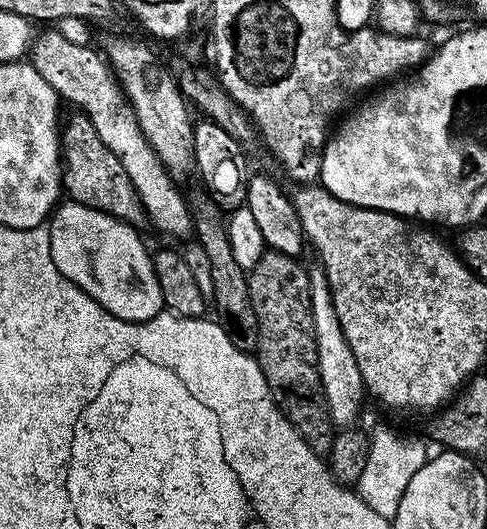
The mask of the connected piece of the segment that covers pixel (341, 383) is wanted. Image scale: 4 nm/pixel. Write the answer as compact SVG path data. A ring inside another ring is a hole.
M315 266L310 269L311 277L311 305L313 306L313 326L317 338L317 350L319 354L319 377L323 386L323 393L327 398L331 420L336 429L350 429L351 423L359 416L363 408L363 396L365 389L361 370L357 370L357 358L353 358L353 350L349 348L349 342L345 340L345 334L341 328L341 322L337 318L337 310L333 306L333 294L329 286L329 278L323 272L322 267Z

